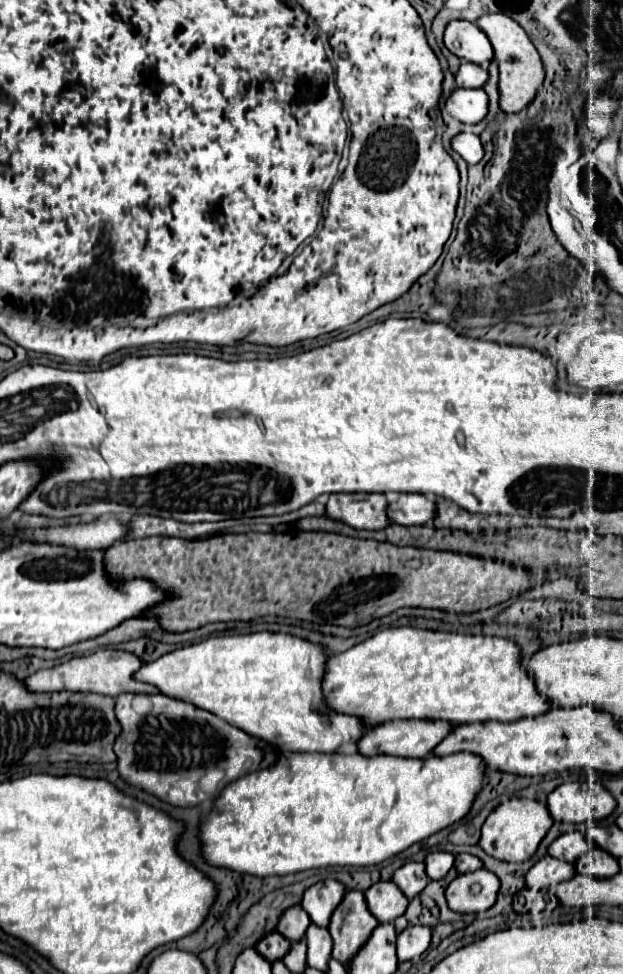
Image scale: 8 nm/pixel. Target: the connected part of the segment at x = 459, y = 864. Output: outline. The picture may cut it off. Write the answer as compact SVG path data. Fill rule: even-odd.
M457 853L457 855L455 855L455 869L457 869L459 873L477 871L477 869L481 869L481 867L483 867L481 861L479 861L477 857L469 855L469 853Z

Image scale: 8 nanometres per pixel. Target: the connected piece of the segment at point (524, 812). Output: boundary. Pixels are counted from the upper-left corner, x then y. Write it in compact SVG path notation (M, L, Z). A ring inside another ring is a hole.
M509 799L501 803L483 823L483 835L479 839L479 845L487 855L497 857L499 861L523 863L537 851L537 845L547 835L551 825L551 813L543 803L533 799Z

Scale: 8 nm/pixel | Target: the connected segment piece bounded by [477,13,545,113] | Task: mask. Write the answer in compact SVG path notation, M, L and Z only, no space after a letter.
M485 15L477 19L477 25L485 31L489 37L495 59L499 61L499 93L501 93L501 109L505 113L519 113L523 111L541 91L545 81L545 65L541 61L541 55L537 53L535 45L531 43L529 35L517 21L513 21L507 15Z

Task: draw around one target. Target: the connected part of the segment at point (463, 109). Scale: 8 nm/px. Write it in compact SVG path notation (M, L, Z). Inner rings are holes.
M455 89L445 101L445 109L457 121L475 125L485 119L489 111L489 97L483 89Z

